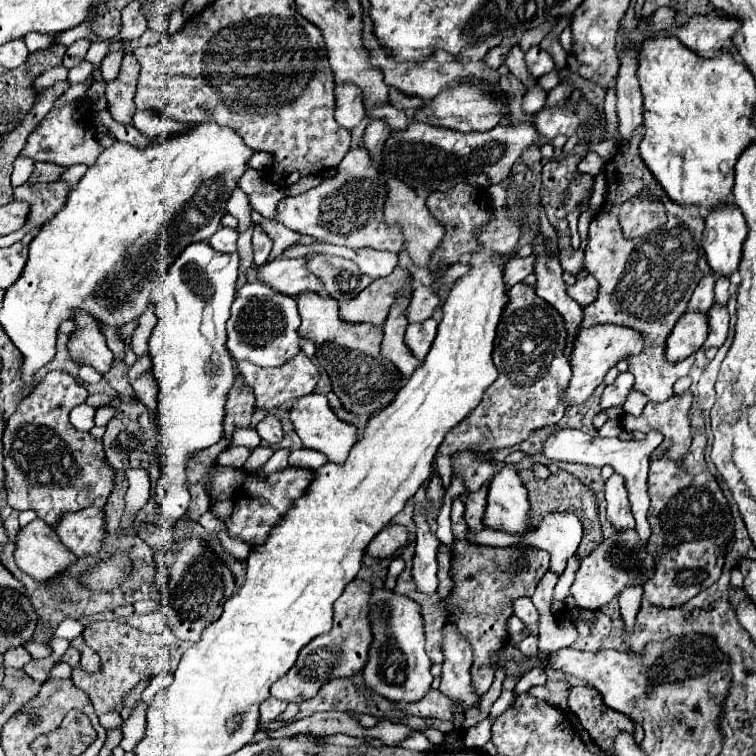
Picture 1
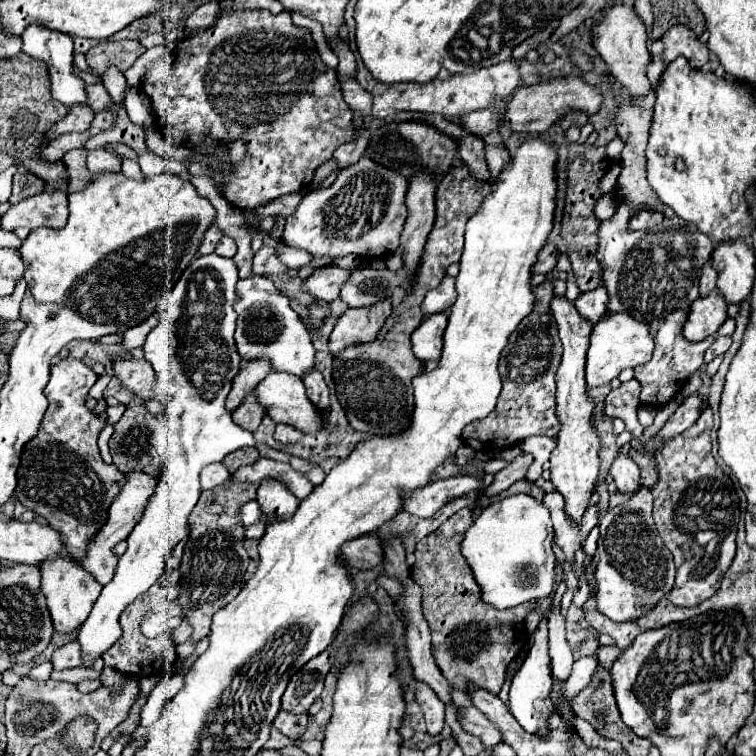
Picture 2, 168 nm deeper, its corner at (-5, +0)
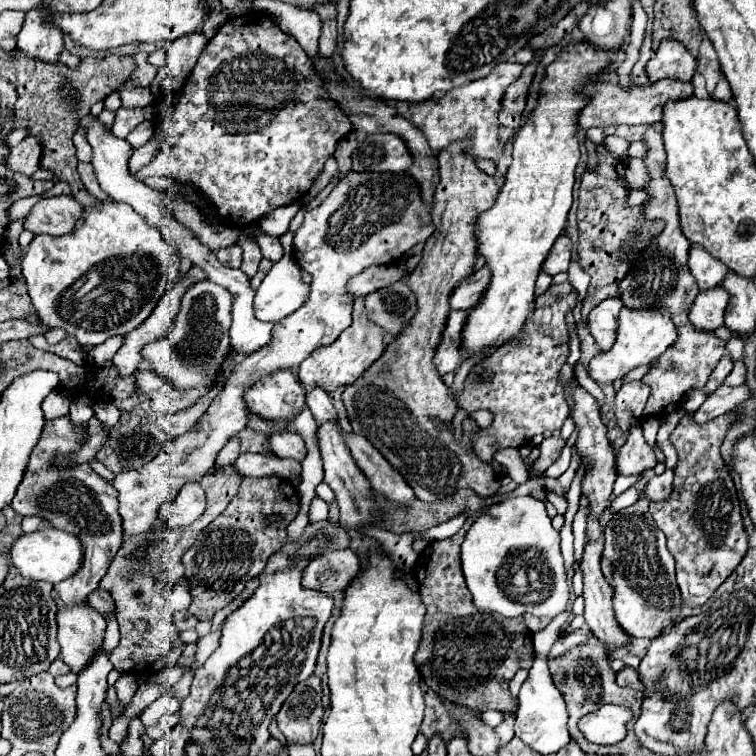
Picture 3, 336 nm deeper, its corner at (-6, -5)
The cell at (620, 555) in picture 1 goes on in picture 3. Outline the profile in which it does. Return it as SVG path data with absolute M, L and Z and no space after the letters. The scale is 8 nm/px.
M649 498L619 510L605 528L603 558L613 560L613 610L621 628L633 638L657 638L675 626L681 594L675 582L675 562L665 546L665 534L649 514Z

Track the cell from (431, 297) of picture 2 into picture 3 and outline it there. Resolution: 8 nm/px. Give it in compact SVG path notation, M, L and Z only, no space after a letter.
M479 262L475 274L463 280L459 288L451 294L451 310L471 310L475 302L479 302L479 298L483 296L483 290L487 290L487 278L491 278L491 274L487 274L487 266Z

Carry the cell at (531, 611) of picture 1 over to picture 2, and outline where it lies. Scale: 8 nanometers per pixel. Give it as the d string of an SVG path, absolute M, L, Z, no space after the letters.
M546 617L540 619L538 627L532 633L532 639L534 639L534 645L524 659L522 669L512 679L508 703L510 703L512 715L522 725L524 731L546 735L548 733L546 717L554 711L552 703L546 699L550 689L552 689L552 673L550 673L550 657L548 657L548 621L546 621Z

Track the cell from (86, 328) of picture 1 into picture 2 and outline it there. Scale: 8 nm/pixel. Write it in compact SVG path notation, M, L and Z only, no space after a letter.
M114 361L112 363L114 375L120 379L124 387L128 387L132 393L140 395L142 399L154 397L154 369L146 361Z

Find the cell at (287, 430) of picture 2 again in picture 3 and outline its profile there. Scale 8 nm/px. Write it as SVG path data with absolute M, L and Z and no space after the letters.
M277 432L269 438L269 442L271 442L275 456L279 456L279 458L303 460L307 454L305 442L297 432Z

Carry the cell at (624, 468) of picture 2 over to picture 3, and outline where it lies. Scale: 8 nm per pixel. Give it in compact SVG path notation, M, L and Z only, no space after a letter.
M631 426L627 432L627 442L617 452L617 470L623 476L631 476L649 470L657 464L653 448L645 442L641 426Z

